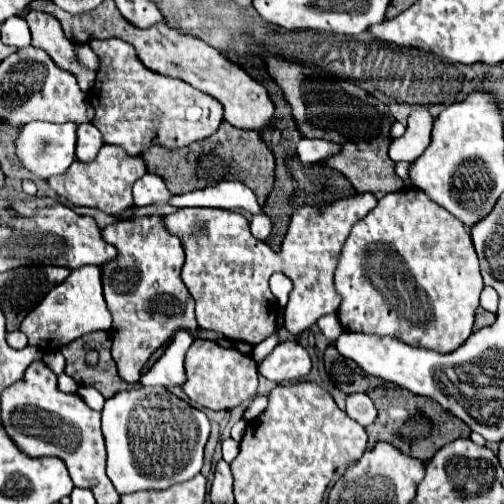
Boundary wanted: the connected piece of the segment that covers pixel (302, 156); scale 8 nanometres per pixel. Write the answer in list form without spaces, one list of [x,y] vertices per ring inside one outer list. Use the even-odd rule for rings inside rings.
[[[301,138],[297,144],[297,158],[304,163],[317,163],[323,158],[337,154],[341,150],[339,144],[327,142],[327,140],[313,140],[313,138]]]

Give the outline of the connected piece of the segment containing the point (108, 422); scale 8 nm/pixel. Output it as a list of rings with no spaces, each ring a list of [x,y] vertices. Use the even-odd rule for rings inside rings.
[[[135,388],[105,400],[101,428],[107,442],[107,476],[119,494],[165,490],[199,474],[211,426],[205,412],[189,406],[167,388]]]

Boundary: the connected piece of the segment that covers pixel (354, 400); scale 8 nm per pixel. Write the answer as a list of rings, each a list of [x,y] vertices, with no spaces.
[[[349,394],[345,412],[349,418],[357,420],[361,426],[369,426],[377,416],[373,400],[367,394]]]

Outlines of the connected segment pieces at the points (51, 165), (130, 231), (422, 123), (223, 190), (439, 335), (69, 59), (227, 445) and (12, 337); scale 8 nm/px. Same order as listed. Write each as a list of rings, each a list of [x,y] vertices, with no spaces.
[[[29,122],[19,130],[17,136],[17,156],[21,164],[31,170],[39,178],[49,178],[63,174],[71,162],[75,160],[75,142],[77,142],[77,124],[65,122],[65,124],[51,124],[51,122]]]
[[[163,216],[119,220],[103,228],[103,240],[117,248],[117,258],[101,266],[103,296],[113,316],[111,354],[119,376],[125,382],[137,382],[149,356],[169,342],[177,330],[197,332],[195,304],[179,276],[185,254],[181,240],[167,232]]]
[[[415,108],[407,118],[407,130],[389,146],[393,162],[415,162],[431,144],[433,116],[425,108]]]
[[[223,180],[223,182],[217,182],[215,186],[209,186],[203,190],[173,196],[171,200],[175,200],[175,204],[171,204],[171,206],[177,206],[177,208],[185,208],[185,206],[223,208],[223,210],[243,208],[251,214],[261,212],[261,206],[257,204],[253,191],[237,180]]]
[[[405,188],[405,190],[399,190],[395,194],[387,194],[379,200],[377,208],[371,210],[365,218],[361,218],[345,246],[343,246],[343,252],[341,252],[341,258],[339,258],[339,266],[337,266],[337,272],[335,272],[335,288],[337,292],[341,294],[343,302],[341,302],[341,308],[337,312],[339,316],[339,322],[345,330],[349,332],[367,332],[367,334],[379,334],[379,336],[395,336],[415,348],[431,348],[431,350],[437,350],[437,352],[453,352],[457,350],[471,334],[471,328],[473,328],[473,320],[475,320],[475,310],[479,308],[479,294],[483,290],[483,278],[481,278],[481,272],[479,272],[479,262],[477,262],[477,256],[475,256],[475,248],[471,244],[471,236],[469,236],[469,230],[459,224],[459,220],[455,220],[455,216],[451,216],[445,208],[441,208],[439,204],[433,204],[431,198],[423,192],[423,190],[417,190],[417,188]]]
[[[29,12],[25,20],[31,28],[31,46],[45,50],[51,60],[55,60],[55,64],[65,72],[71,72],[77,78],[79,88],[87,92],[93,86],[97,74],[89,68],[83,68],[83,64],[77,60],[75,44],[65,38],[61,24],[45,12]]]
[[[233,438],[223,440],[223,442],[221,442],[221,448],[223,448],[223,460],[225,460],[225,462],[235,460],[235,456],[239,454],[239,442],[235,442]]]
[[[19,330],[11,332],[11,334],[7,334],[7,344],[11,348],[15,348],[15,350],[21,350],[21,348],[27,346],[27,336],[23,332],[19,332]]]

